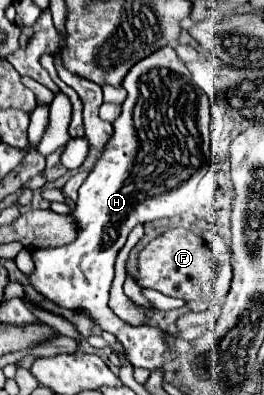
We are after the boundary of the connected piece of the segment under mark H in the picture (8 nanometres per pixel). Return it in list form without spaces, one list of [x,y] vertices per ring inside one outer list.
[[[171,44],[155,50],[151,56],[139,60],[131,72],[123,78],[123,88],[127,90],[127,100],[123,102],[121,116],[113,122],[113,138],[101,152],[97,164],[85,178],[83,186],[79,188],[79,198],[75,204],[75,210],[71,212],[77,220],[77,240],[59,248],[47,248],[47,250],[33,250],[33,262],[35,272],[31,274],[31,284],[35,290],[39,290],[45,298],[53,300],[59,306],[83,310],[87,312],[103,330],[113,332],[127,354],[127,360],[133,366],[141,366],[147,370],[155,370],[159,366],[165,366],[171,358],[177,356],[177,352],[167,352],[167,346],[163,342],[163,334],[155,326],[143,326],[133,328],[129,324],[123,324],[113,310],[107,306],[109,302],[109,288],[113,282],[113,264],[117,258],[117,252],[123,248],[127,234],[141,222],[157,220],[157,218],[171,218],[185,212],[187,206],[183,206],[185,194],[189,194],[195,186],[185,186],[185,182],[193,176],[205,176],[211,164],[211,130],[209,130],[209,96],[193,86],[191,72],[187,66],[179,60],[175,48]]]

